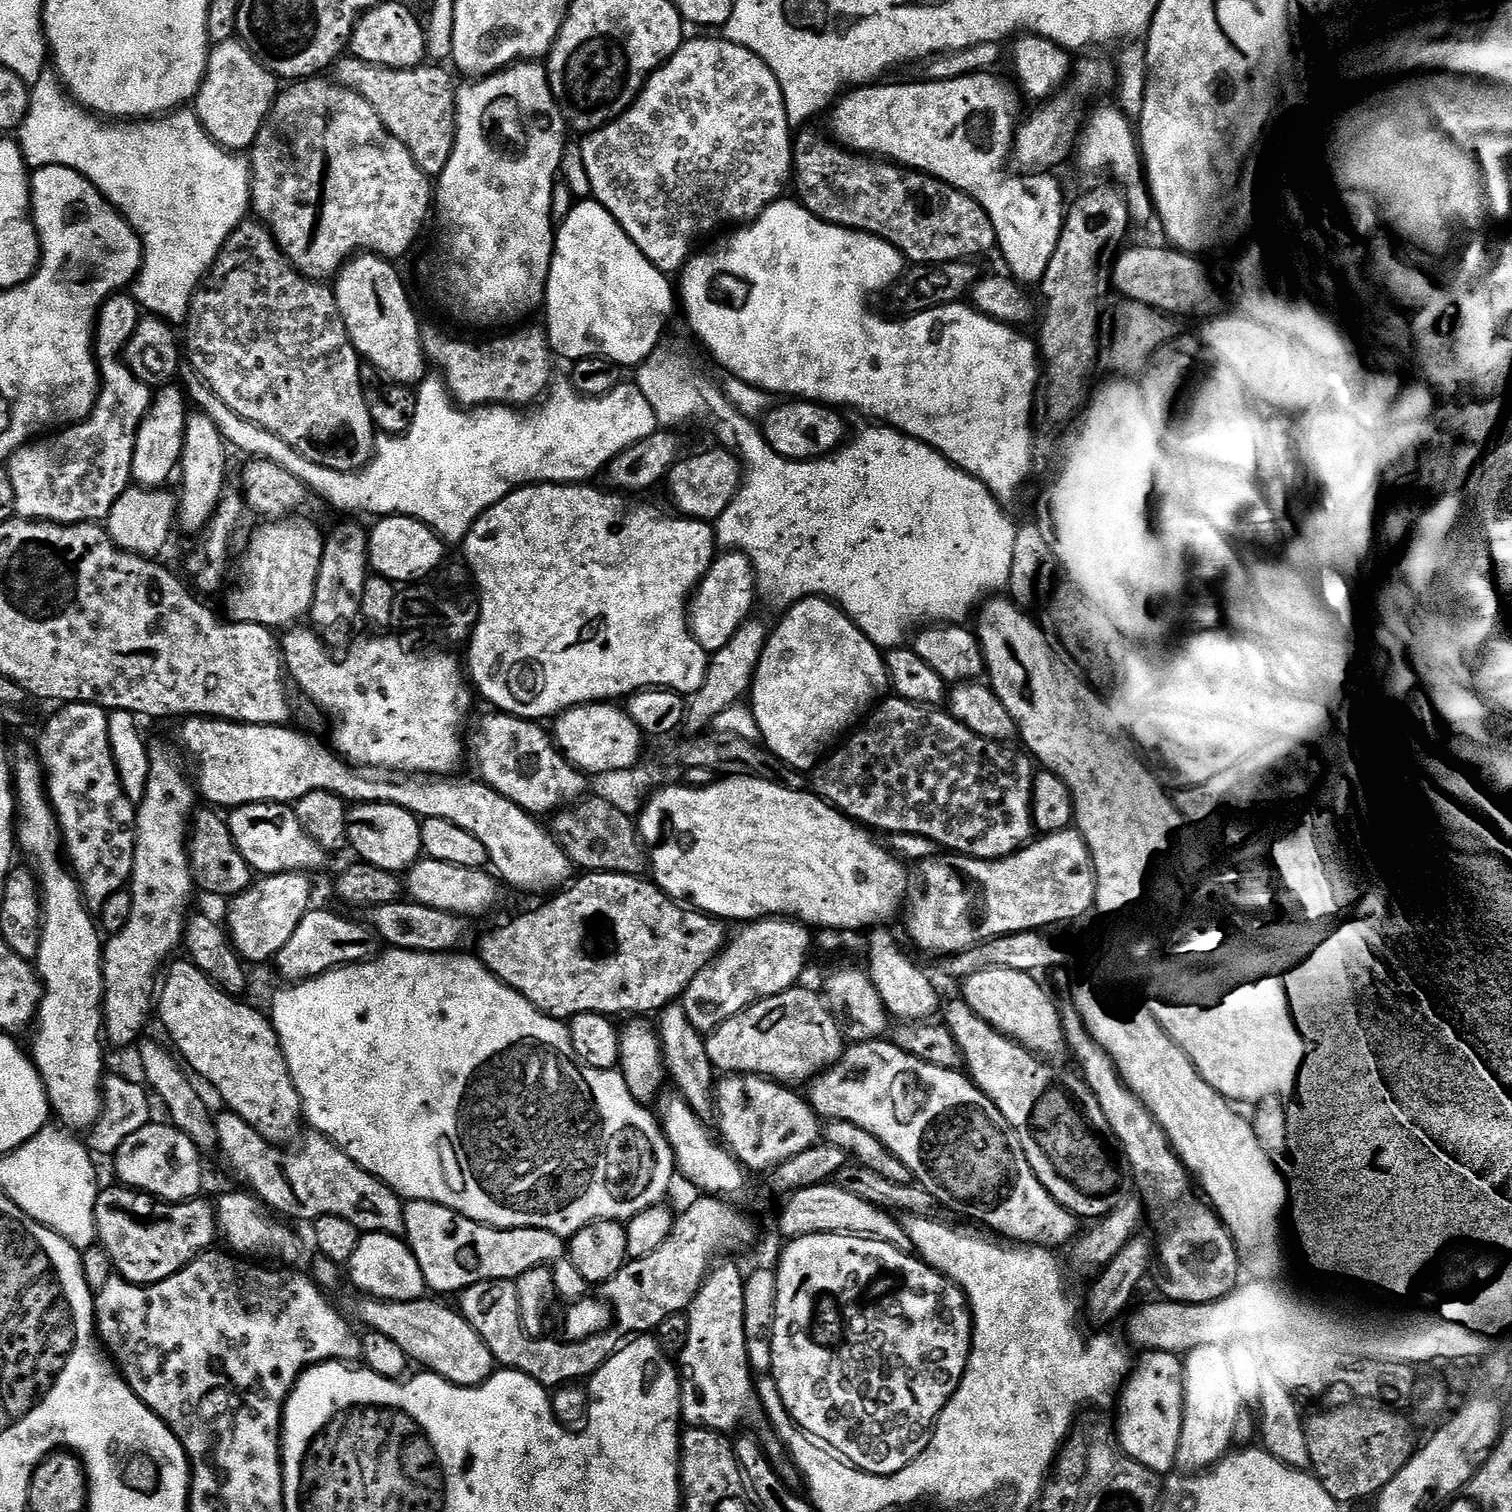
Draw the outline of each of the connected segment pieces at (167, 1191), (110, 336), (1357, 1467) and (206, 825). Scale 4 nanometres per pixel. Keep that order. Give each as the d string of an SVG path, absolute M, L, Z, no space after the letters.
M151 1122L126 1138L115 1152L116 1176L120 1179L117 1181L125 1188L146 1192L149 1196L170 1204L194 1200L201 1195L200 1183L204 1180L200 1156L201 1149L182 1130L168 1122Z
M121 290L105 300L96 317L94 333L100 370L100 392L94 410L80 423L57 431L60 432L57 436L33 439L8 459L6 467L10 482L14 482L19 519L49 520L55 524L104 522L114 502L130 486L136 431L150 410L154 395L153 389L139 380L121 359L141 317L140 305L127 291Z
M1336 1408L1333 1412L1320 1412L1317 1416L1307 1417L1304 1433L1306 1434L1306 1450L1310 1450L1310 1468L1317 1480L1324 1485L1326 1494L1330 1494L1330 1498L1334 1498L1336 1503L1341 1506L1352 1504L1355 1500L1364 1500L1375 1497L1380 1491L1394 1478L1394 1474L1398 1474L1398 1470L1402 1470L1402 1466L1406 1466L1406 1462L1412 1457L1414 1451L1414 1443L1412 1444L1412 1436L1408 1433L1408 1424L1403 1420L1403 1415L1397 1414L1392 1410L1380 1410L1384 1412L1359 1412L1356 1408Z
M204 806L197 811L190 820L190 835L188 837L188 861L192 867L192 879L195 887L212 896L231 898L247 892L253 887L254 870L242 858L238 846L228 829L228 821L219 811Z

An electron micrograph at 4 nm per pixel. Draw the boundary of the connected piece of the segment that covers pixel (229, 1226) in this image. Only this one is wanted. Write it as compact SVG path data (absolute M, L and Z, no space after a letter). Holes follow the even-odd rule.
M243 1190L244 1192L228 1192L219 1201L215 1201L216 1222L219 1235L229 1244L227 1247L233 1253L244 1258L260 1258L265 1256L268 1262L283 1262L292 1266L300 1256L300 1244L296 1241L295 1227L289 1226L278 1218L272 1205L262 1198L262 1194ZM292 1227L292 1228L287 1228ZM285 1260L285 1261L284 1261Z

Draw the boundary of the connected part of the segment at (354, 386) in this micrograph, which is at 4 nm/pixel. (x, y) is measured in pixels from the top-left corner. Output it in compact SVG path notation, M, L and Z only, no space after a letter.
M258 215L245 219L243 224L237 224L234 231L229 234L228 240L222 246L222 250L212 264L208 275L204 277L200 287L193 294L192 305L188 307L186 329L188 328L189 361L187 363L201 375L204 383L234 414L249 420L254 425L261 427L262 430L270 430L270 434L282 438L303 459L341 468L347 464L353 464L359 458L370 435L368 411L366 406L362 406L362 394L358 394L358 382L356 381L358 352L348 337L348 331L344 328L344 319L332 289L333 277L304 271L289 257L287 251L279 247L275 238L276 234L268 221Z

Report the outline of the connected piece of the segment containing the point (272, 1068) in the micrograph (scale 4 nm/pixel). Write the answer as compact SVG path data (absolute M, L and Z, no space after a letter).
M181 958L173 966L172 973L166 976L163 977L158 992L158 1016L160 1012L160 1020L164 1023L165 1030L172 1035L177 1048L175 1051L182 1057L183 1063L203 1082L205 1080L206 1083L213 1084L217 1094L224 1099L223 1107L250 1122L250 1126L259 1129L263 1124L278 1123L287 1114L288 1108L290 1112L294 1101L269 1017L265 1013L263 1016L258 1009L251 1008L248 1004L240 1004L244 1002L237 997L228 996L187 958Z

